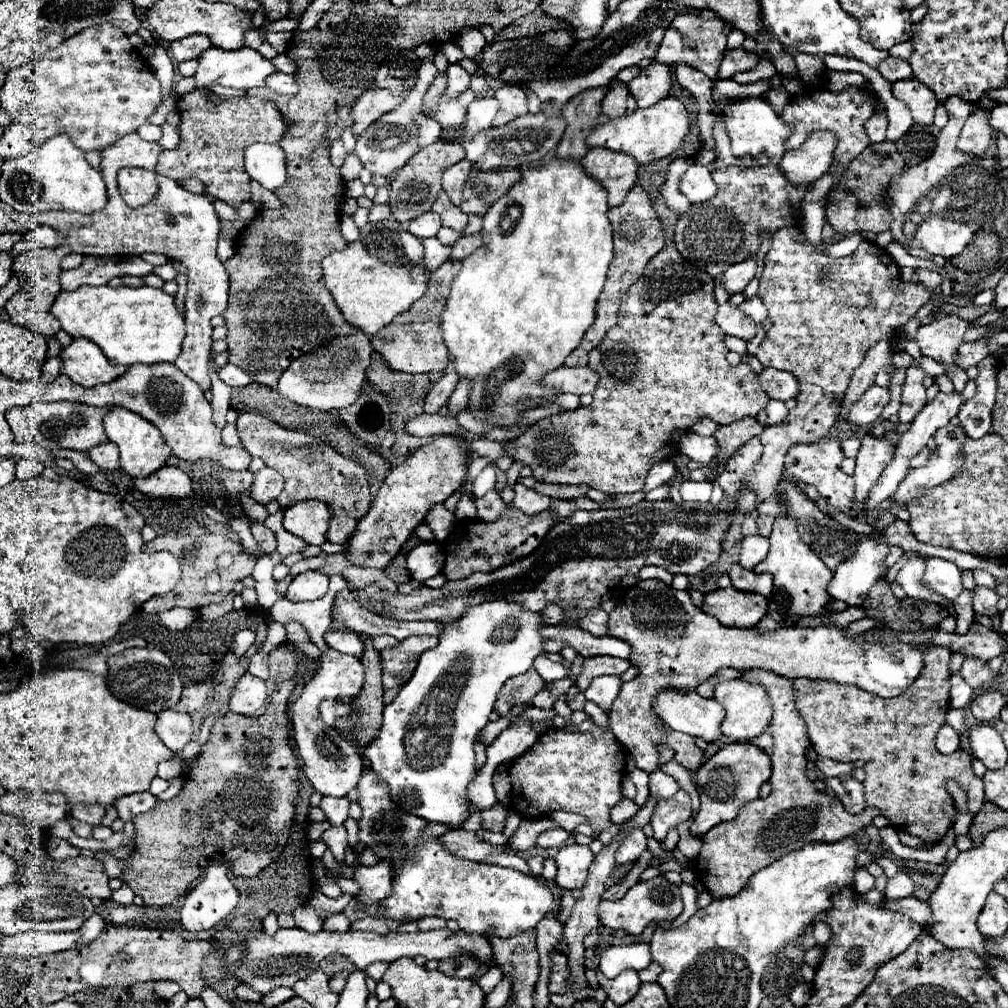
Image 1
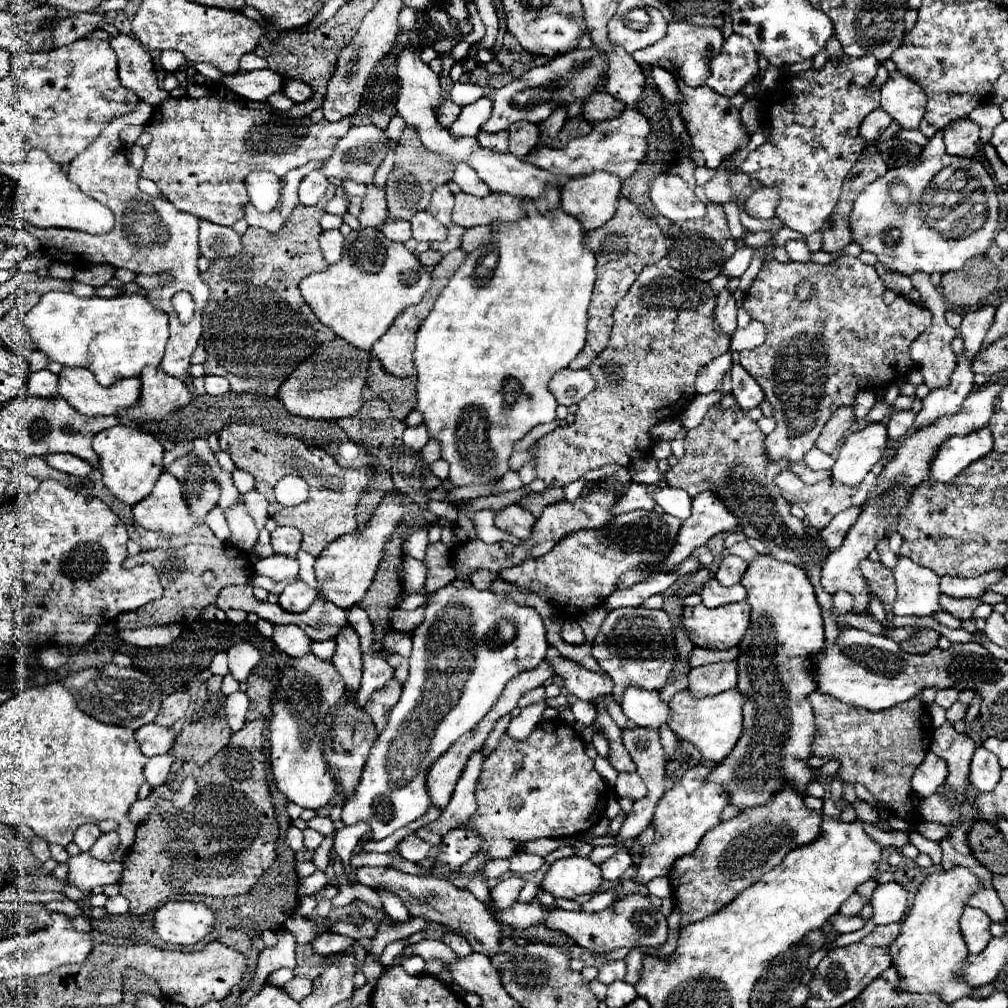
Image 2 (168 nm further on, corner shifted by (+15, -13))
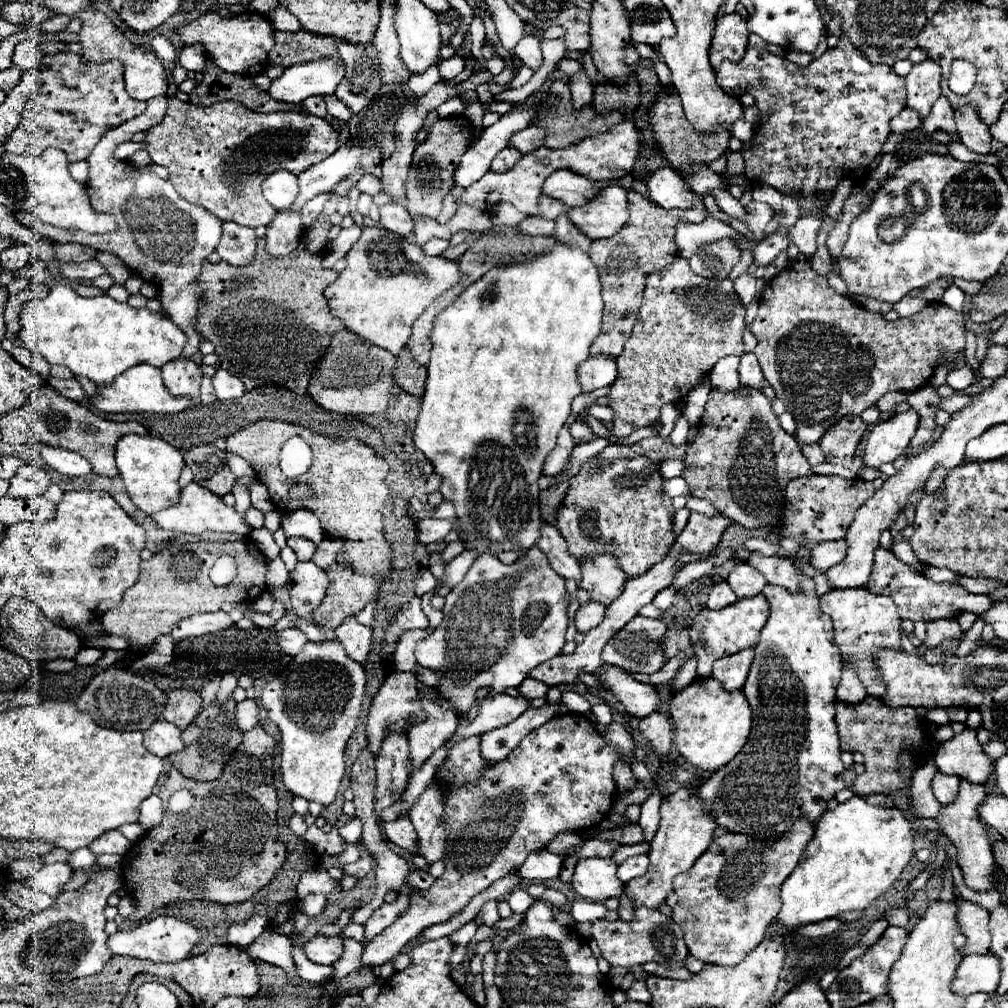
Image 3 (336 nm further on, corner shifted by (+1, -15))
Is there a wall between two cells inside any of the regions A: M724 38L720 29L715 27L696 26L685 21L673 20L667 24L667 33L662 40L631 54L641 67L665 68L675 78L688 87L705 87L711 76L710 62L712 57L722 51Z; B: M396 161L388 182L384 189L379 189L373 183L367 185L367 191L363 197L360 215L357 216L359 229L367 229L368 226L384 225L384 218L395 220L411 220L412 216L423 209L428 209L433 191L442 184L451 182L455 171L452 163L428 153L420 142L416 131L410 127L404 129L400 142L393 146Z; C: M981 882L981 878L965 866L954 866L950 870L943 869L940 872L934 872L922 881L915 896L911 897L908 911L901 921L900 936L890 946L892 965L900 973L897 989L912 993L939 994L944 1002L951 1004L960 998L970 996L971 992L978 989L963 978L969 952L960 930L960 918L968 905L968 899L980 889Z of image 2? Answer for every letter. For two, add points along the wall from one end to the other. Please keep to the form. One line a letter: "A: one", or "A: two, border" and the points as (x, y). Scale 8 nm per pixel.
A: one
B: two, border (384, 189), (386, 203), (387, 216)
C: one

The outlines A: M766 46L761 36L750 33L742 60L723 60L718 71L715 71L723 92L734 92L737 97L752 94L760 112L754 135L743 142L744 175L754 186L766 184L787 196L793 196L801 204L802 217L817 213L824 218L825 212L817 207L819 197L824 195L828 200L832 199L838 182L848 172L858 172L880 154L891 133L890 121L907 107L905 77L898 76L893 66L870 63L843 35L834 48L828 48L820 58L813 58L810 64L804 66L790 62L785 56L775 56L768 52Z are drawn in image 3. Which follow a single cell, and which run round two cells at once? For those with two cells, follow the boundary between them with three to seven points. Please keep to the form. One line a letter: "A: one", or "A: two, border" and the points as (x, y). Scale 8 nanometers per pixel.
A: one

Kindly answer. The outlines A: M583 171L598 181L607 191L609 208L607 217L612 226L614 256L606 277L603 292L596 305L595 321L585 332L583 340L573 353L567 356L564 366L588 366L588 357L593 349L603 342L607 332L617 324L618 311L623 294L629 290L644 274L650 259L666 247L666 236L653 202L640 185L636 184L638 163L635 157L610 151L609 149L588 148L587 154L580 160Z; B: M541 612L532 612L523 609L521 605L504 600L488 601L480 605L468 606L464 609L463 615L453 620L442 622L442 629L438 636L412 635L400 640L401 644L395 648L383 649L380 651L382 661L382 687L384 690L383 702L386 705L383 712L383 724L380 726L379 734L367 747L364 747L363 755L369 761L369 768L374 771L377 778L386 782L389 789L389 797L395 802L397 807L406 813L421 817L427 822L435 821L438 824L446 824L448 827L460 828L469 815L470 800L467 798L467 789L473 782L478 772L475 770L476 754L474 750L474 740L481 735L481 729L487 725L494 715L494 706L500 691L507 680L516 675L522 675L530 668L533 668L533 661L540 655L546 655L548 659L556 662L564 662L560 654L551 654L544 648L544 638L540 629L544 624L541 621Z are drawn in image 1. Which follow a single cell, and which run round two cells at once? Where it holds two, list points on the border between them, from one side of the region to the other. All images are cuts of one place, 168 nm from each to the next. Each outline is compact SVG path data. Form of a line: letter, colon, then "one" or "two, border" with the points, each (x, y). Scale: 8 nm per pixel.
A: two, border (636, 184), (620, 204), (610, 208)
B: two, border (437, 636), (437, 642), (418, 658), (411, 676), (386, 706)

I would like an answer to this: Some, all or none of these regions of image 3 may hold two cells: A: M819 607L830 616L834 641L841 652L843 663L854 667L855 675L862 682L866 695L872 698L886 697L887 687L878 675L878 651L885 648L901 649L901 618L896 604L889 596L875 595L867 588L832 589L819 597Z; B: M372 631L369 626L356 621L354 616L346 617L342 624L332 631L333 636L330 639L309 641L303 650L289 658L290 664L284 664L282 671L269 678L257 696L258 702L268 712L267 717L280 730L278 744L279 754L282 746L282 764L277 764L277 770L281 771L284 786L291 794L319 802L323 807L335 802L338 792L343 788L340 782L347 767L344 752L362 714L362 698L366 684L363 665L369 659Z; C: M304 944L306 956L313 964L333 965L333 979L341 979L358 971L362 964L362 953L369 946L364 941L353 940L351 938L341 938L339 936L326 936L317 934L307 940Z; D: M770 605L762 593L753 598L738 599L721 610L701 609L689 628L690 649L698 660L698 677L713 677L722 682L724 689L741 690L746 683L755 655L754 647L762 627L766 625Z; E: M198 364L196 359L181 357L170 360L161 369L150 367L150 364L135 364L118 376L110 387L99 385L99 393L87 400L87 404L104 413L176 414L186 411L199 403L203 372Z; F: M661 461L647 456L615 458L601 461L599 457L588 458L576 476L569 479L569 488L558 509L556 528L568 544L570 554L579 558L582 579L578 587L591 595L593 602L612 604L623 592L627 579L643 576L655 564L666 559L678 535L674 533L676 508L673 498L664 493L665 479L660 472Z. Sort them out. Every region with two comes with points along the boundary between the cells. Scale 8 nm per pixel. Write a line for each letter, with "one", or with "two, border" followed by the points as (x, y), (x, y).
A: one
B: two, border (333, 636), (341, 643), (345, 651), (362, 665)
C: two, border (343, 939), (341, 941), (342, 951), (333, 962), (333, 965)
D: two, border (753, 647), (745, 647), (717, 659), (711, 665), (711, 676)
E: two, border (161, 369), (161, 380), (172, 394), (189, 395), (197, 400)
F: two, border (580, 561), (591, 560), (600, 554), (611, 554), (627, 578)

